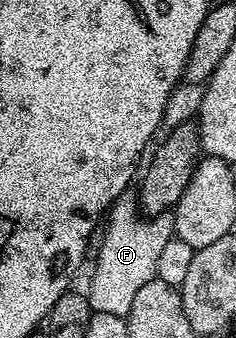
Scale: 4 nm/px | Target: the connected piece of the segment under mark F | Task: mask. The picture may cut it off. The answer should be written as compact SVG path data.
M127 190L110 207L101 236L102 249L98 252L98 261L94 264L94 277L90 280L90 292L88 291L90 307L94 312L129 317L132 298L136 298L144 282L157 277L164 245L175 239L173 215L170 212L162 212L159 216L144 218L135 193Z

